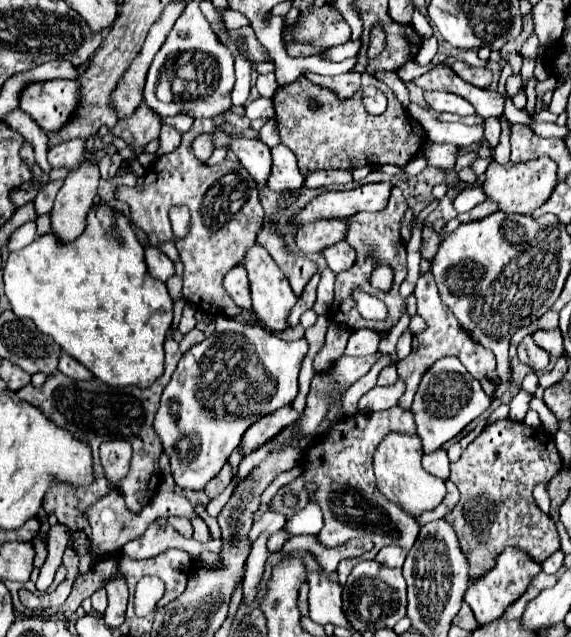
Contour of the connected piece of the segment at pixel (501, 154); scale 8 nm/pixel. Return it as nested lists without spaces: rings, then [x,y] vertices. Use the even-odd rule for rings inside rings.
[[[504,115],[500,117],[501,136],[498,146],[493,150],[494,161],[500,165],[510,161],[510,134],[511,124]]]

